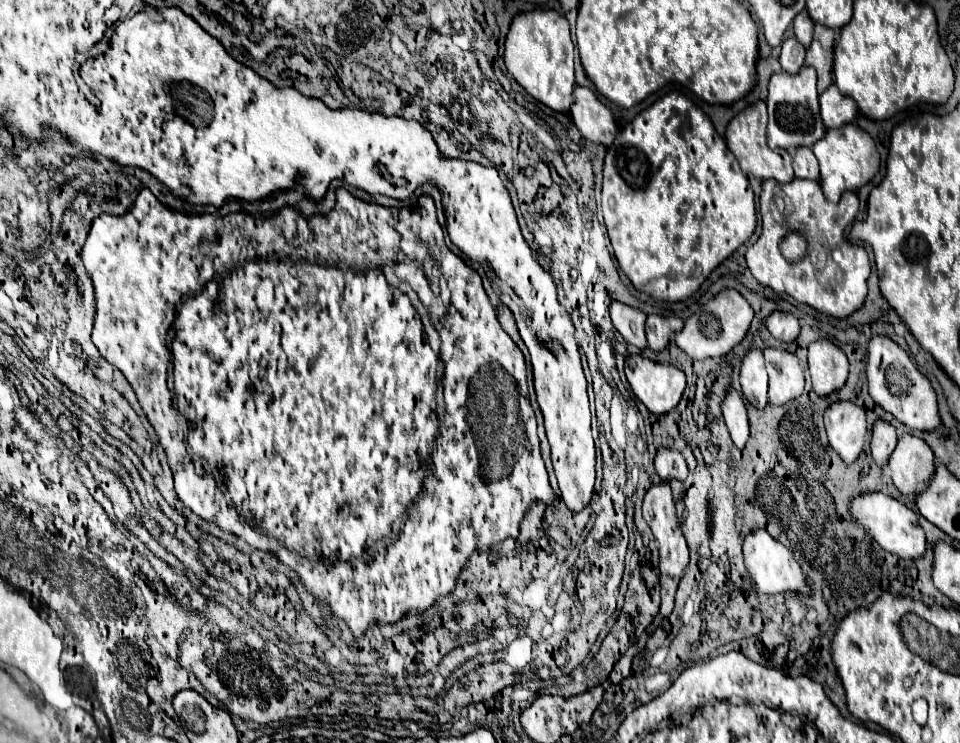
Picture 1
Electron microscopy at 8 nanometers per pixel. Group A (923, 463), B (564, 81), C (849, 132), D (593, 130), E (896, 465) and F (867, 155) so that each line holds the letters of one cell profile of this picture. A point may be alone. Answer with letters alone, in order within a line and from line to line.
A E
B
C F
D

